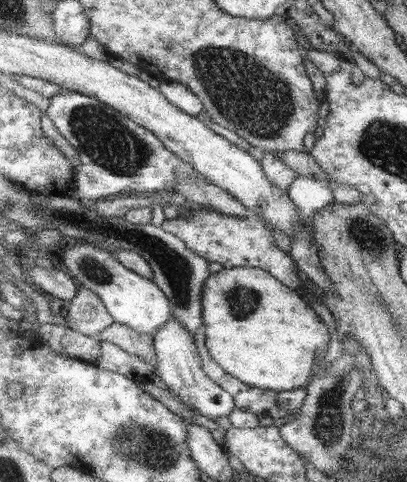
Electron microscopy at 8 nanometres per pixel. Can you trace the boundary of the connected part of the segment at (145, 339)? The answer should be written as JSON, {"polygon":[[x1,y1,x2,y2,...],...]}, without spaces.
{"polygon":[[115,322,110,328,103,330,99,339,101,342,112,342,120,348,130,352,130,354,139,356,152,363,157,368,157,354,154,348,154,339,149,334,144,334,126,326]]}

